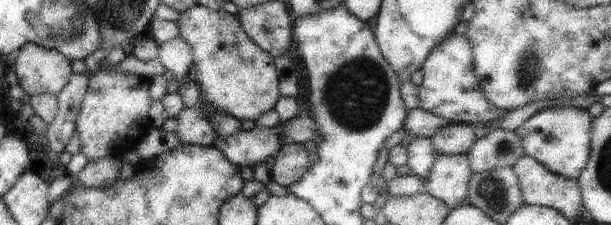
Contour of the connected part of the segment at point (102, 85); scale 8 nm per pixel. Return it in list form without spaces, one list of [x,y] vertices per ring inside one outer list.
[[[99,70],[91,75],[75,121],[75,130],[81,139],[82,154],[89,160],[112,156],[114,149],[106,147],[116,139],[116,135],[122,133],[130,121],[142,117],[148,119],[148,107],[152,105],[148,85],[148,79],[126,72]]]

